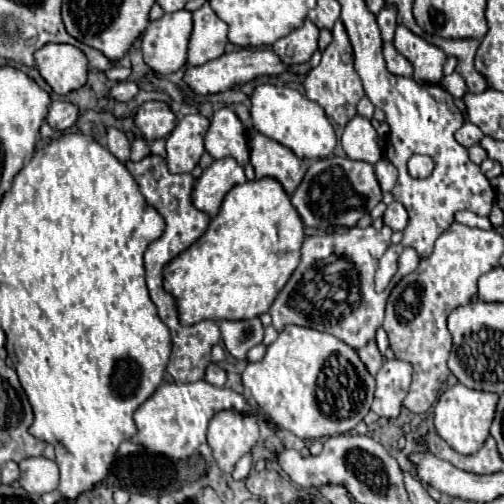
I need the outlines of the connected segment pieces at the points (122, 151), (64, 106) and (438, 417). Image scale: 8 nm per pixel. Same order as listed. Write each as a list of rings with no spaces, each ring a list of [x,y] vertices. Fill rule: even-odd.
[[[107,127],[107,147],[121,163],[129,159],[129,139],[125,137],[123,131],[115,127]]]
[[[53,101],[49,105],[49,115],[47,115],[47,123],[57,129],[57,131],[65,131],[71,125],[75,125],[79,117],[79,107],[75,103],[69,101]]]
[[[461,383],[449,387],[437,401],[435,405],[435,429],[437,433],[459,453],[463,455],[473,455],[477,449],[483,445],[483,441],[489,437],[489,427],[495,415],[495,405],[497,405],[499,395],[497,393],[485,393],[485,391],[475,391],[469,389]]]

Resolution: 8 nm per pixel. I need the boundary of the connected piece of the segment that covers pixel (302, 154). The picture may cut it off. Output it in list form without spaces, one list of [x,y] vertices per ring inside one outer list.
[[[263,83],[253,89],[249,99],[253,129],[291,149],[299,159],[321,159],[335,149],[337,137],[325,111],[315,101],[309,101],[305,95],[301,95],[297,89]]]

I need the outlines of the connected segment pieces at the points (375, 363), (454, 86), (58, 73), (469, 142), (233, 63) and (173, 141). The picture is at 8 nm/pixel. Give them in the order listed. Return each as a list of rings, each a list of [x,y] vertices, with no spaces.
[[[369,341],[369,343],[367,343],[365,347],[361,347],[357,353],[359,353],[361,361],[365,363],[365,367],[369,369],[369,373],[375,375],[375,373],[379,371],[381,363],[383,363],[383,355],[381,355],[381,351],[377,349],[377,343],[375,343],[375,341]]]
[[[453,73],[453,75],[447,75],[441,79],[441,87],[447,89],[453,97],[463,97],[465,91],[467,91],[467,85],[463,81],[463,77],[459,73]]]
[[[43,45],[35,53],[35,65],[41,77],[59,95],[67,95],[87,81],[87,57],[75,45]]]
[[[465,121],[463,123],[463,127],[455,133],[455,139],[457,139],[457,143],[461,143],[463,147],[473,147],[473,145],[477,145],[479,141],[481,141],[481,137],[483,137],[483,133],[481,133],[481,129],[477,127],[477,125],[473,125],[473,123],[469,123],[469,121]]]
[[[239,49],[233,53],[221,55],[219,59],[209,61],[201,67],[191,67],[185,73],[185,81],[197,95],[209,95],[209,93],[221,93],[233,85],[253,81],[259,75],[281,75],[285,71],[289,71],[289,65],[283,63],[271,49]]]
[[[201,113],[185,115],[167,137],[167,165],[171,173],[191,173],[205,153],[205,133],[209,119]]]

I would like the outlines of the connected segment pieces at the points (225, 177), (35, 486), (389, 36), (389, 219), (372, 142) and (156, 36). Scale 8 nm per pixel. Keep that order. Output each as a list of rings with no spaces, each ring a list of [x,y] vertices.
[[[233,157],[217,159],[213,161],[211,167],[203,171],[201,179],[197,181],[193,189],[193,205],[205,211],[207,215],[215,217],[227,191],[237,183],[245,183],[245,181],[247,181],[245,171]]]
[[[29,457],[19,463],[19,469],[19,485],[29,493],[45,495],[55,491],[59,485],[59,467],[55,461],[45,457]]]
[[[385,5],[379,15],[377,15],[377,25],[381,29],[381,37],[383,41],[393,41],[393,33],[397,27],[397,13],[393,13],[393,9],[389,9],[389,5]]]
[[[393,201],[391,205],[387,205],[387,211],[383,215],[383,223],[387,227],[391,227],[393,231],[403,231],[407,225],[407,211],[399,201]]]
[[[355,115],[347,123],[343,137],[341,137],[341,145],[343,145],[343,151],[347,153],[347,157],[351,157],[355,161],[365,161],[365,163],[375,165],[383,157],[379,137],[377,137],[371,121],[361,115]]]
[[[187,9],[165,13],[161,19],[151,21],[141,41],[145,63],[159,75],[179,71],[187,63],[191,31],[193,13]]]

